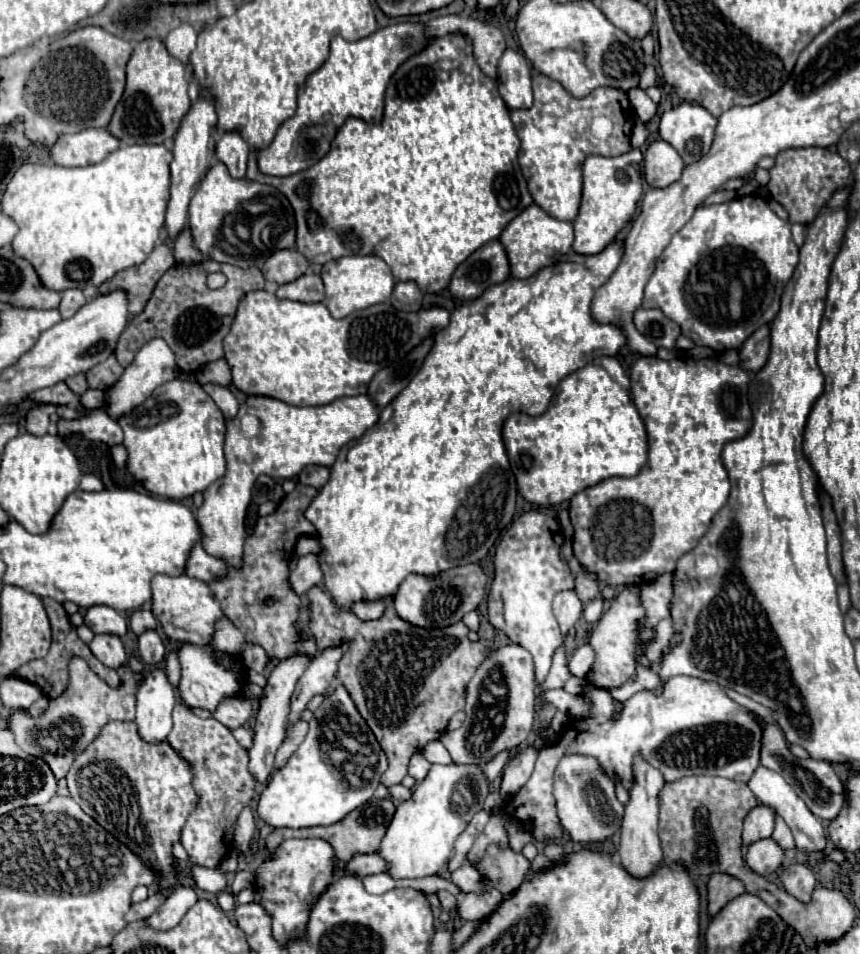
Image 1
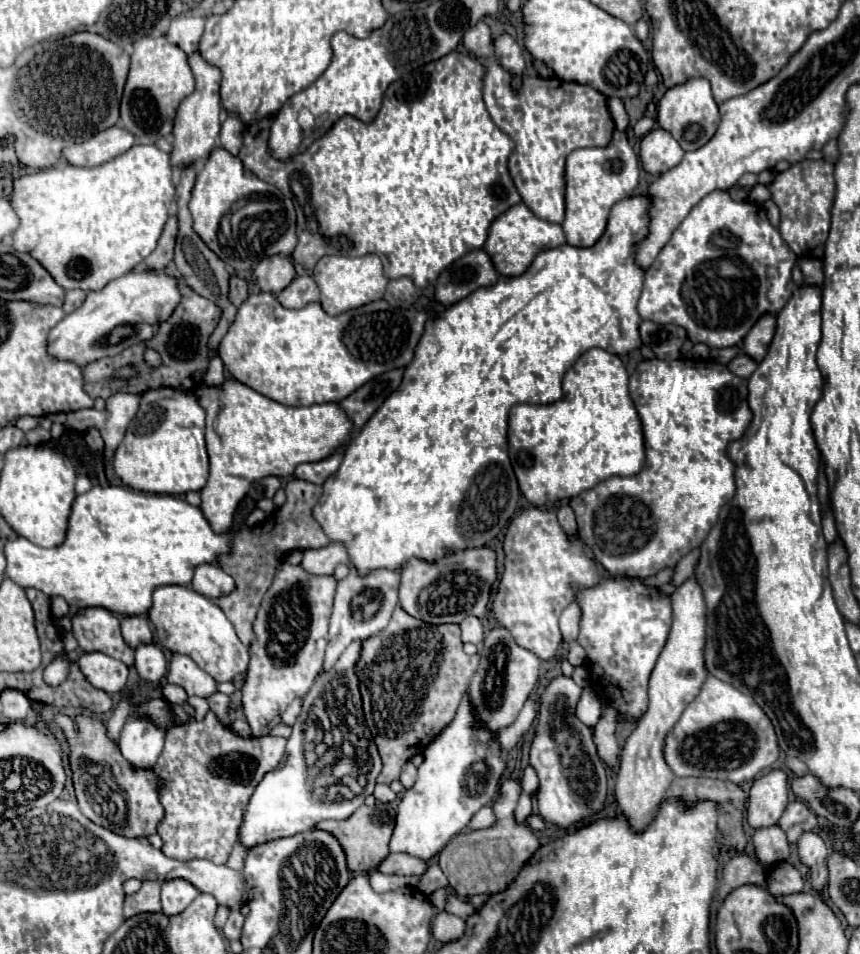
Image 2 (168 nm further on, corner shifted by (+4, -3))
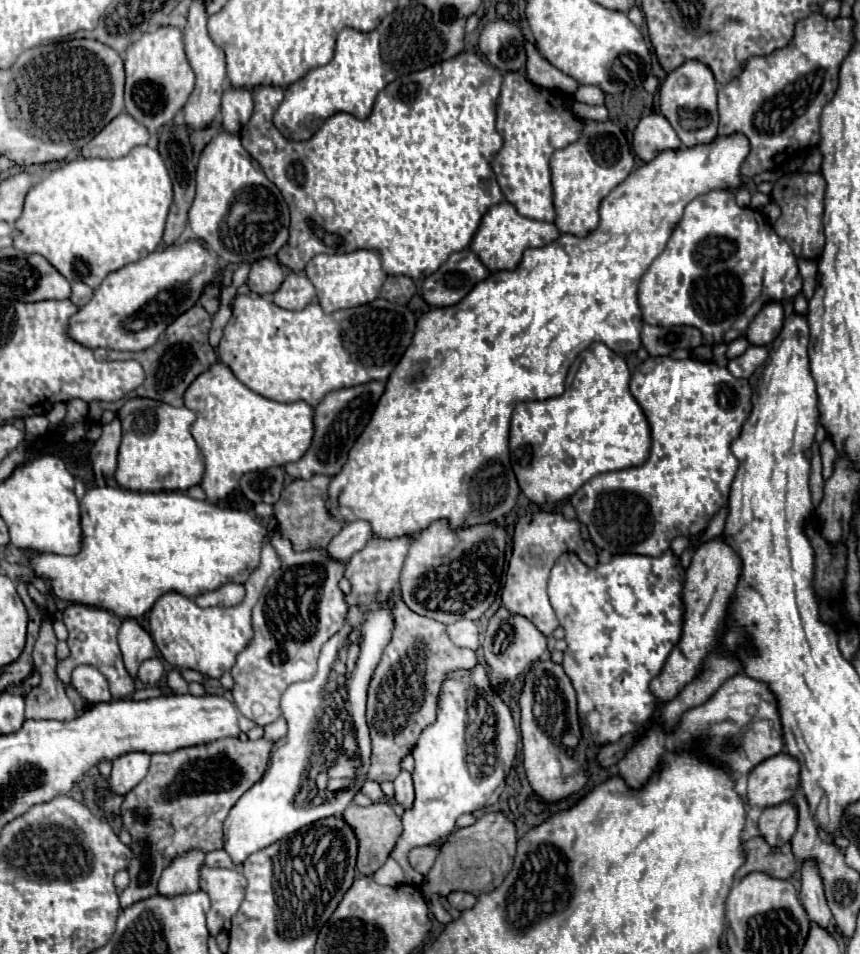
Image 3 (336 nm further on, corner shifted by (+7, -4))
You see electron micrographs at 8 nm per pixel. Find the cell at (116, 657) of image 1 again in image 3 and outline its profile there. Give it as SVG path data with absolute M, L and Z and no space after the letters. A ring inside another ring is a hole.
M78 666L72 672L72 686L88 704L110 702L110 690L106 678L94 666Z

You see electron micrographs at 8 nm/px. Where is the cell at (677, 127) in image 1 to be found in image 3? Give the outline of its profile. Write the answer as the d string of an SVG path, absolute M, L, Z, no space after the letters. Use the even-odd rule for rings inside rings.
M688 60L666 76L664 84L660 86L660 112L668 118L684 146L710 142L716 136L718 128L716 94L718 84L714 80L712 70L698 60Z

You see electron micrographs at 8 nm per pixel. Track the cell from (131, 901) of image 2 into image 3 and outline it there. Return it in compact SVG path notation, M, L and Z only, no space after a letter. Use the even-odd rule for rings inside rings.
M222 738L204 746L192 746L184 750L176 750L172 754L152 754L150 756L150 768L144 780L130 790L124 796L124 802L120 806L120 820L124 830L132 836L132 842L128 844L132 858L128 866L130 874L130 884L128 888L120 894L120 906L130 906L132 902L138 902L140 898L150 898L152 894L158 894L158 878L162 870L176 858L176 854L182 854L184 850L190 848L200 848L204 852L210 850L220 850L222 848L222 824L224 818L228 816L230 808L236 804L236 800L252 786L256 784L266 766L268 766L268 756L270 756L270 746L272 742L260 738L260 740L248 740L242 742L238 738Z

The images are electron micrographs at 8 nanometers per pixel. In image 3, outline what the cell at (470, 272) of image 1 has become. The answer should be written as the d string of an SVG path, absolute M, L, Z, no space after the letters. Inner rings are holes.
M460 250L452 254L440 270L424 280L422 296L430 306L454 306L460 302L480 280L488 278L486 266L472 254L472 250Z

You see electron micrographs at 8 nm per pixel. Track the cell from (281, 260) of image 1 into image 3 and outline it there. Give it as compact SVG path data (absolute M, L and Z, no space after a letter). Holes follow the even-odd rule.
M262 258L250 266L250 276L248 276L250 292L258 296L268 296L274 294L282 282L284 282L284 272L276 260Z

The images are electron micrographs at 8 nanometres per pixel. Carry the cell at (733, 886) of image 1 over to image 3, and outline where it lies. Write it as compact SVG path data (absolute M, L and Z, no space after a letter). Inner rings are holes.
M756 836L744 842L744 850L746 862L736 872L736 880L756 870L764 870L774 878L790 878L796 872L796 860L790 850L790 842L782 844L780 848L772 848L762 836Z

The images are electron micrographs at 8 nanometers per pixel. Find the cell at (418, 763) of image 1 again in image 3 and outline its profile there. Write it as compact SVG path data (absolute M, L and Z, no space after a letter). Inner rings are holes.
M402 770L396 780L394 780L394 800L404 808L412 808L414 804L414 786L412 786L412 776L410 772Z

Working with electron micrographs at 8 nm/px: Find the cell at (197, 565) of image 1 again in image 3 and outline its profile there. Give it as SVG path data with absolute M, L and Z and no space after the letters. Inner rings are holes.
M224 584L214 592L206 592L200 594L198 598L194 598L194 602L198 606L236 606L244 600L244 586L242 584Z

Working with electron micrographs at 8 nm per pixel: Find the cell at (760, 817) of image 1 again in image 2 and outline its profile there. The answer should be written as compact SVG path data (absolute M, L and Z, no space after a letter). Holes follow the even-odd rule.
M771 771L757 779L749 791L747 823L753 829L771 827L783 815L789 799L789 777L783 771Z

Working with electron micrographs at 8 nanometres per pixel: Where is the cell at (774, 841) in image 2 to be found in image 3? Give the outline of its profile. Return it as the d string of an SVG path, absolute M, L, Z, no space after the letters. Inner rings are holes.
M784 802L778 806L764 808L760 820L760 834L764 834L770 846L782 846L792 838L798 826L798 810L792 802Z

